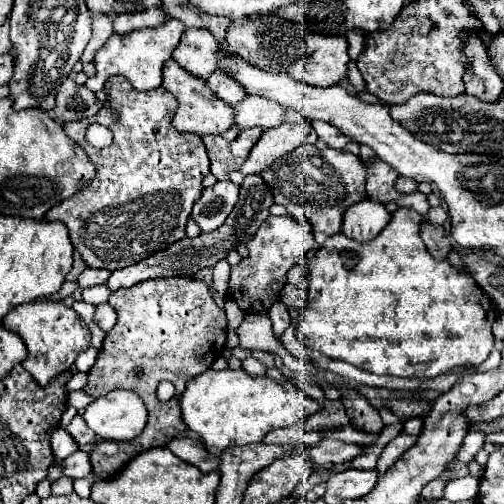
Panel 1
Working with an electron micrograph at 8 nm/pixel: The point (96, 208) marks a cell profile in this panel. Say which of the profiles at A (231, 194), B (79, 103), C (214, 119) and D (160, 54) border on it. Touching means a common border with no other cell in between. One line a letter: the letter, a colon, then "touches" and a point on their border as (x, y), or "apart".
A: touches (194, 202)
B: touches (84, 118)
C: touches (174, 113)
D: touches (130, 83)

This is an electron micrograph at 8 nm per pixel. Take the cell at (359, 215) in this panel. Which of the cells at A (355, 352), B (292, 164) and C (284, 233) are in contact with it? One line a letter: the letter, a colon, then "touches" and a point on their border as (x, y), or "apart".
A: touches (367, 240)
B: touches (344, 211)
C: apart

